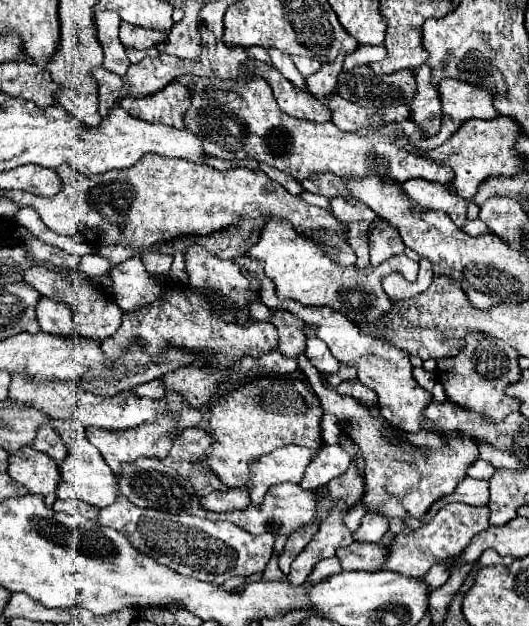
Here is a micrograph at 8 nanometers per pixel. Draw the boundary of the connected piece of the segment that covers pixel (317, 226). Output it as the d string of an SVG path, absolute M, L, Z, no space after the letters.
M144 156L144 160L142 162L138 162L138 164L134 164L132 168L128 168L128 170L112 170L112 172L106 172L106 174L98 174L98 176L86 176L86 174L80 174L80 172L76 172L76 170L72 170L68 164L62 164L62 166L58 166L58 176L60 176L60 180L62 180L62 190L60 190L60 194L58 196L46 196L46 198L34 198L34 208L36 208L36 212L40 214L40 218L44 220L44 224L50 228L50 230L54 230L54 232L58 232L58 234L76 234L76 232L84 232L84 236L86 236L86 242L88 244L92 244L94 248L110 248L110 246L126 246L126 248L146 248L146 246L150 246L150 244L154 244L154 242L168 242L168 240L174 240L174 238L180 238L180 236L206 236L206 234L210 234L210 232L218 232L220 228L230 228L230 226L234 226L240 218L258 218L258 216L264 216L264 214L274 214L274 216L278 216L278 218L284 218L284 220L288 220L292 226L294 226L294 230L300 234L300 236L306 236L306 238L310 238L314 244L318 244L328 256L330 256L330 260L334 260L336 264L342 264L342 266L354 266L356 264L356 254L354 254L354 250L352 250L352 246L350 246L350 242L348 242L348 228L340 222L340 220L336 220L328 210L324 210L324 208L318 208L318 206L310 206L310 204L306 204L300 196L292 196L290 192L286 192L278 182L274 182L274 180L270 180L262 170L252 170L252 168L246 168L246 166L242 166L242 168L230 168L230 170L224 170L224 172L220 172L220 170L216 170L216 168L212 168L212 166L206 166L206 164L194 164L194 162L186 162L186 160L182 160L182 158L162 158L162 156Z

